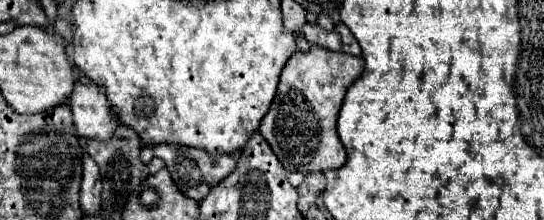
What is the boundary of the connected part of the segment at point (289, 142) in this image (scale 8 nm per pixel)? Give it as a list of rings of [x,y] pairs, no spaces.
[[[310,47],[310,53],[296,51],[282,69],[278,93],[258,133],[270,143],[274,155],[288,171],[312,173],[338,169],[346,163],[344,145],[336,133],[336,119],[346,89],[364,71],[364,61],[354,55]]]

